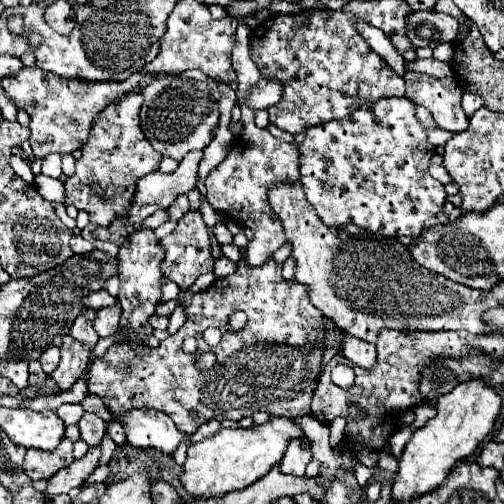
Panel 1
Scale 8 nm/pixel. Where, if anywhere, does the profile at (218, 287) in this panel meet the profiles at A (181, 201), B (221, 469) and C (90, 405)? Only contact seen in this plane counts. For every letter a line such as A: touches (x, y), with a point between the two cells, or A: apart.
A: apart
B: touches (282, 416)
C: touches (102, 400)

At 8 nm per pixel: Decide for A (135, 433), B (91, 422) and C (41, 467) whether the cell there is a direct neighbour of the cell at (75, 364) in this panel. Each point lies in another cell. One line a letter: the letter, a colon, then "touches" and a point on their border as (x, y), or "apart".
A: apart
B: apart
C: apart

